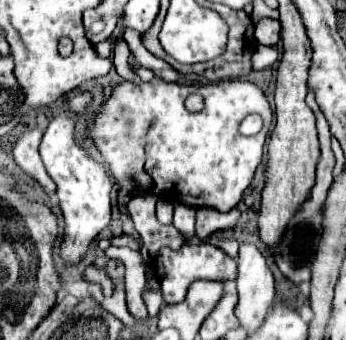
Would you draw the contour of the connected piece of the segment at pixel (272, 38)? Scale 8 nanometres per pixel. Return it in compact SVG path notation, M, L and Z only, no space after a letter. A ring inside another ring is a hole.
M261 18L261 20L255 24L255 38L257 38L259 44L267 44L267 46L279 44L279 40L281 40L279 32L281 32L279 20Z

